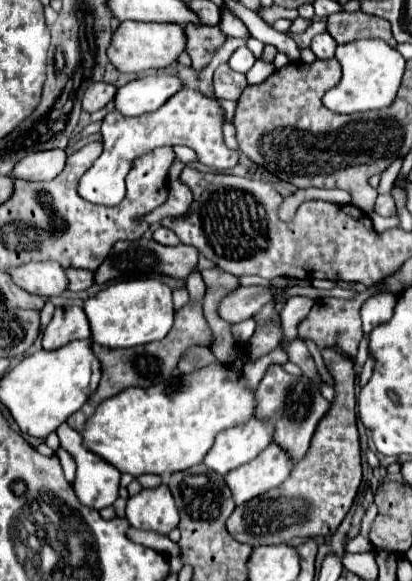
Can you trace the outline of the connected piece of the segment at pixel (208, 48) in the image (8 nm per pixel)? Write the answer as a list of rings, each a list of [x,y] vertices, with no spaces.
[[[191,23],[185,26],[184,33],[186,33],[186,53],[192,59],[192,67],[200,71],[204,65],[208,65],[216,49],[224,43],[224,33],[218,26],[196,27]]]

